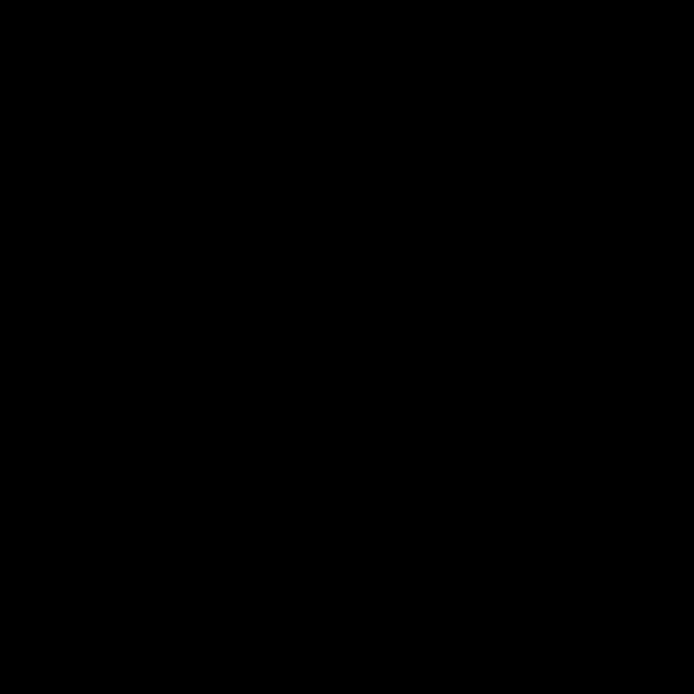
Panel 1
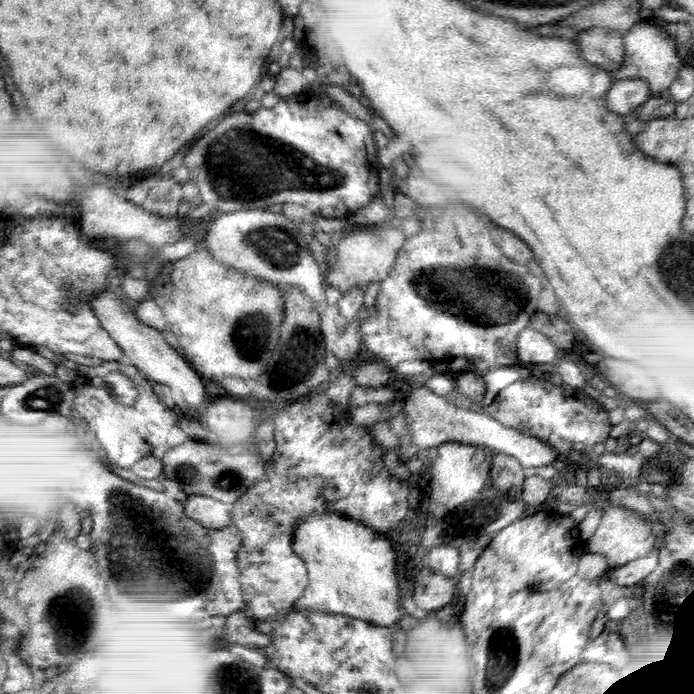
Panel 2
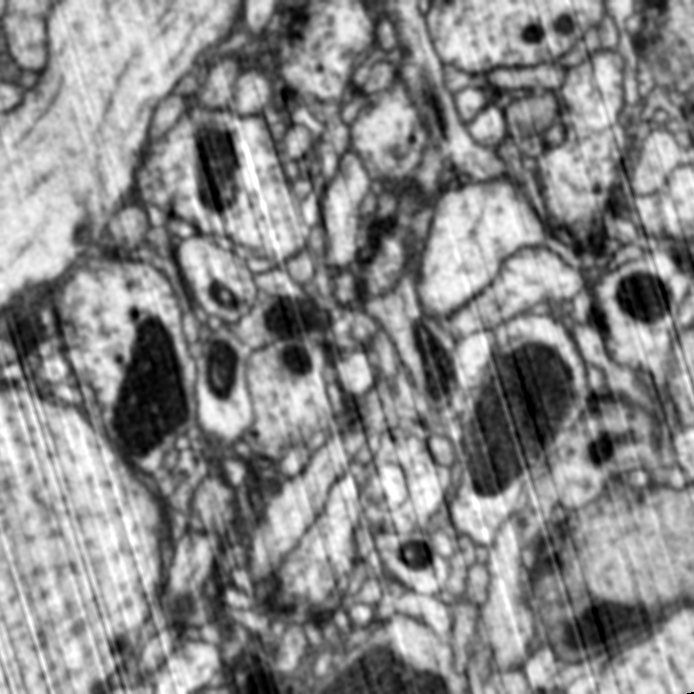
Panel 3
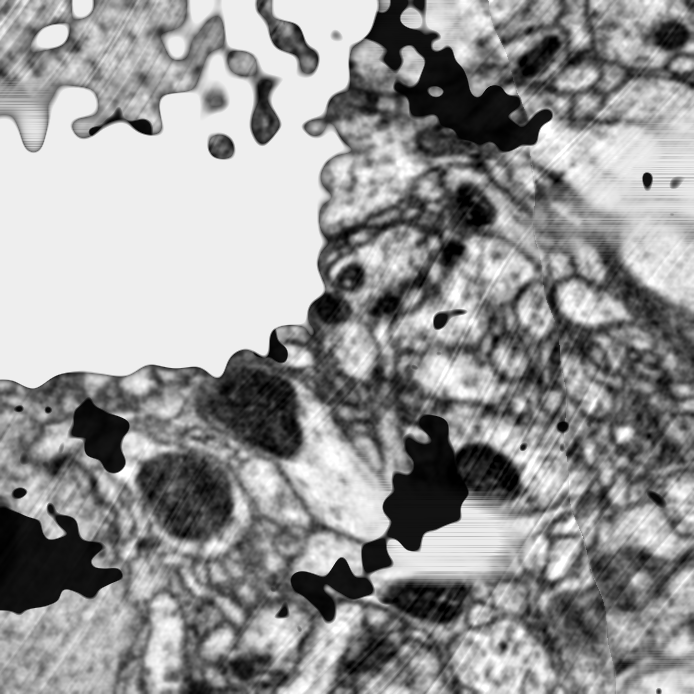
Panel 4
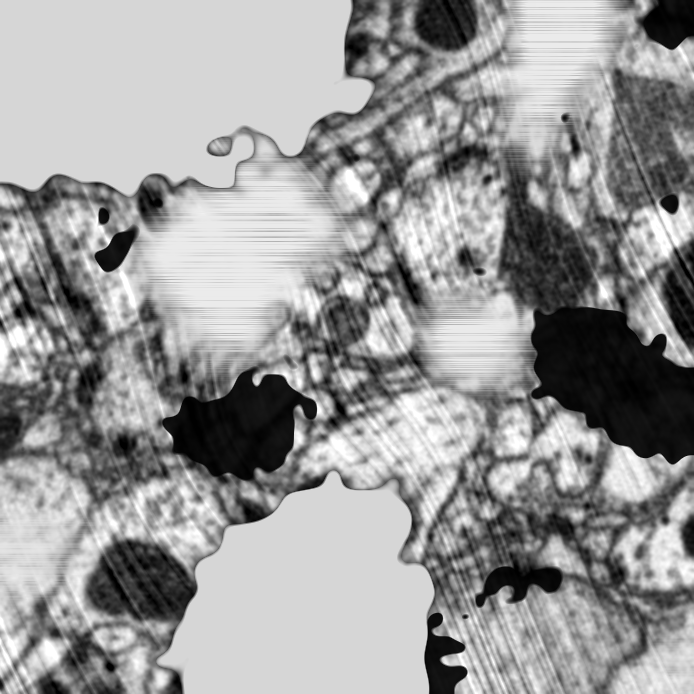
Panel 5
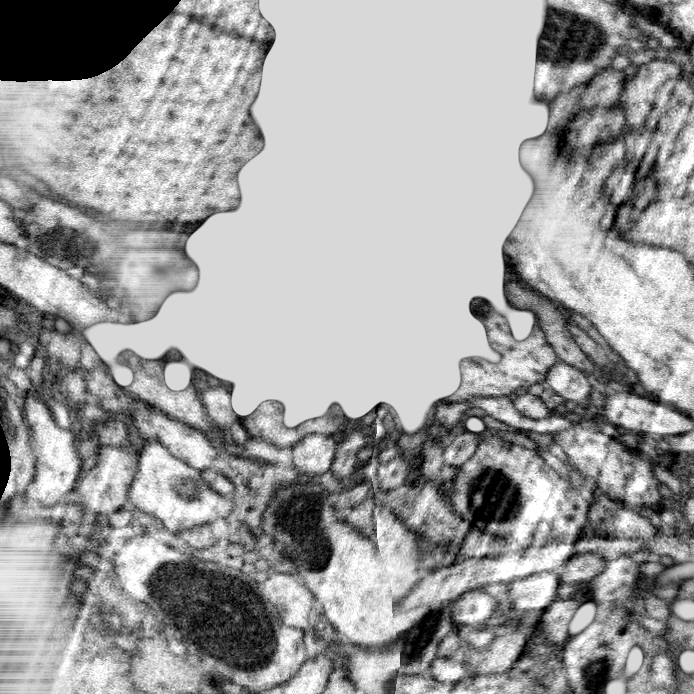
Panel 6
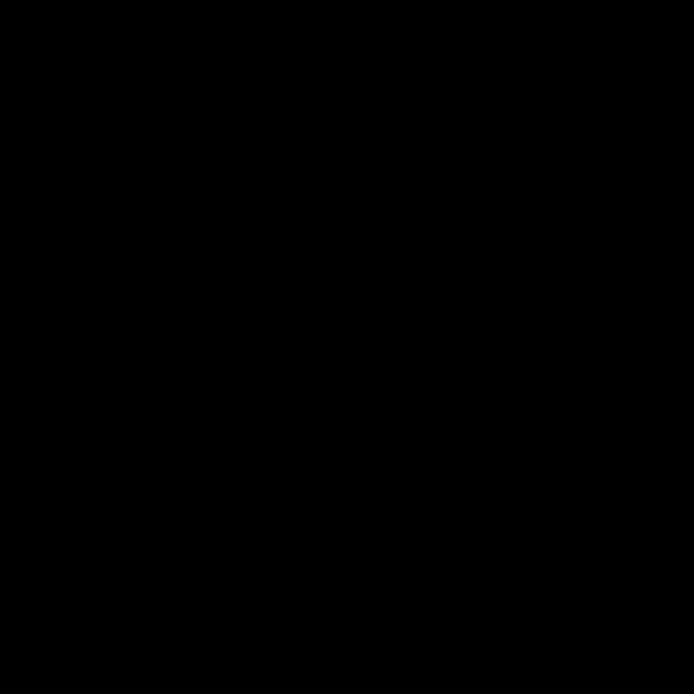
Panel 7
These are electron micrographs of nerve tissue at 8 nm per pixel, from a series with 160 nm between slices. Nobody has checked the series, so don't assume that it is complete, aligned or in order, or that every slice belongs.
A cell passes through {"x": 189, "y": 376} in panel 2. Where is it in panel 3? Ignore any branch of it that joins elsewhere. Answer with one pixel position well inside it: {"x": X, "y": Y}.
{"x": 292, "y": 509}

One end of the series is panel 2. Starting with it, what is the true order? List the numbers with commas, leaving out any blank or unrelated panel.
2, 3, 6, 4, 5

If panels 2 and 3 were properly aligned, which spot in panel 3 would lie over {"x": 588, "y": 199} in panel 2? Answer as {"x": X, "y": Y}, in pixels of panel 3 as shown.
{"x": 91, "y": 70}

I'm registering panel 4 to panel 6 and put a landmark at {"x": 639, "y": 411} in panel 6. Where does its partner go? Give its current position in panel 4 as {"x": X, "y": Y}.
{"x": 610, "y": 306}

